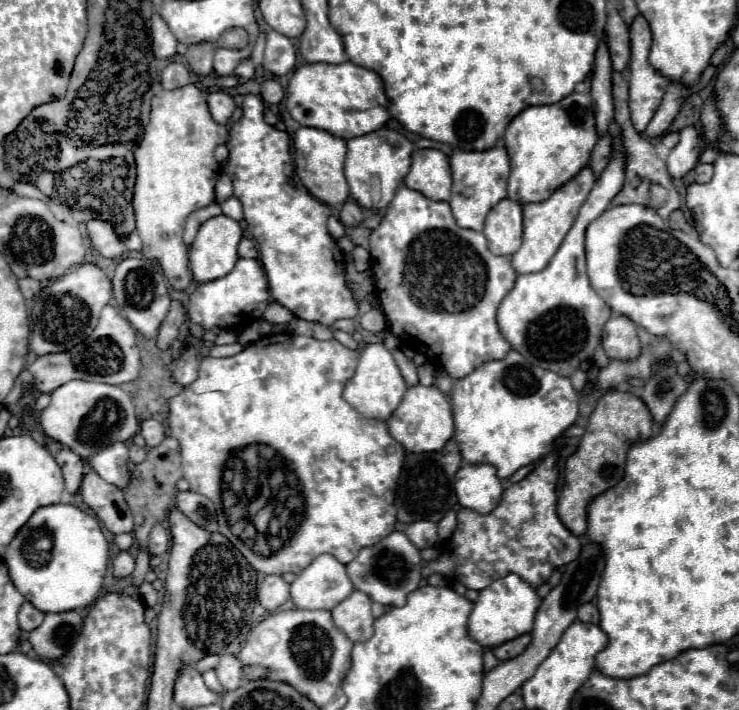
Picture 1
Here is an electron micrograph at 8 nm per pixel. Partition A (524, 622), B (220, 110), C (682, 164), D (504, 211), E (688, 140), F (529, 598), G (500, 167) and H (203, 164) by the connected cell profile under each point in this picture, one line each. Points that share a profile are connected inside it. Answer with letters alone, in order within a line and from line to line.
A F
B
C E
D
G
H

